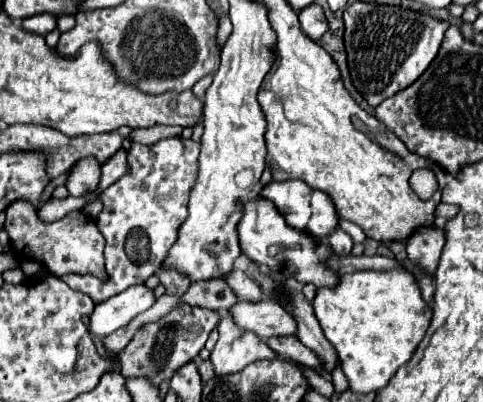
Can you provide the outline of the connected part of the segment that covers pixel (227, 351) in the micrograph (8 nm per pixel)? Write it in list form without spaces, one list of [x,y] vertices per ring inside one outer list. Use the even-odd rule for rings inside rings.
[[[222,316],[218,324],[220,340],[210,354],[210,362],[214,366],[214,376],[228,376],[244,370],[254,360],[276,360],[276,352],[266,346],[264,340],[252,336],[252,332],[244,332],[236,328],[228,316]]]

